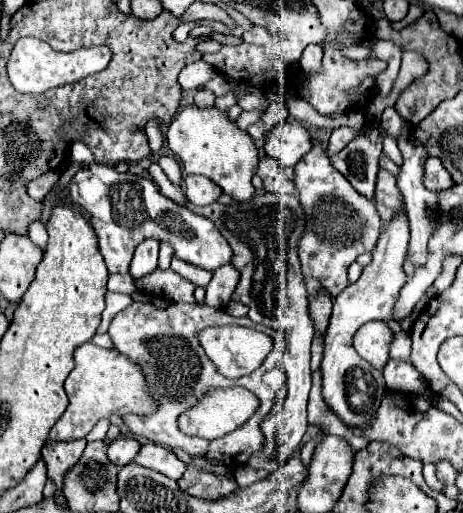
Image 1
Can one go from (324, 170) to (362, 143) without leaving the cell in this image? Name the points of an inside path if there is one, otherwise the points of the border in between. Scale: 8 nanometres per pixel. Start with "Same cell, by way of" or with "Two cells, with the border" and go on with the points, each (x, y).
Two cells, with the border (331, 156), (333, 166), (351, 183), (351, 186), (360, 195), (365, 196), (369, 200), (374, 200)

